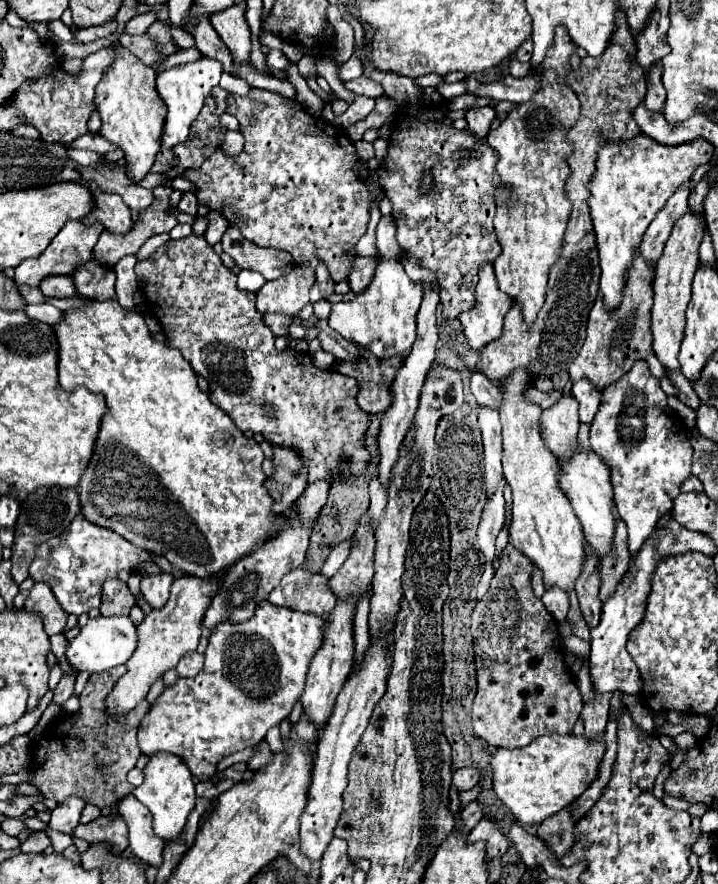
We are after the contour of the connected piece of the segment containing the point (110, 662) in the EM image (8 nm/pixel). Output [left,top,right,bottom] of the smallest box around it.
[67,615,137,673]

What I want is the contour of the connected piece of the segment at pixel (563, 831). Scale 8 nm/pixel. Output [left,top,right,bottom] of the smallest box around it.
[537,807,575,859]

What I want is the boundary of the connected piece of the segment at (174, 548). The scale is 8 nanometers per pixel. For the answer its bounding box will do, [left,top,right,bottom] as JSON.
[53,299,287,577]

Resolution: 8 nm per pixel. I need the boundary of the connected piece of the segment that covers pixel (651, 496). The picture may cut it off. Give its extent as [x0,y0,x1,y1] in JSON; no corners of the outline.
[589,361,693,557]

